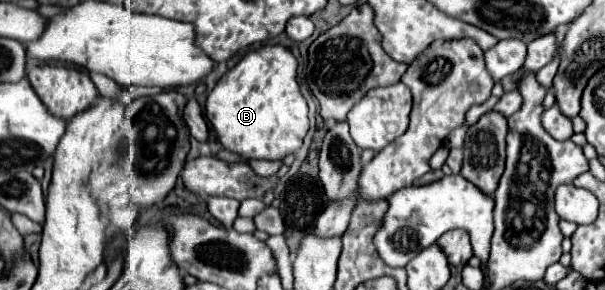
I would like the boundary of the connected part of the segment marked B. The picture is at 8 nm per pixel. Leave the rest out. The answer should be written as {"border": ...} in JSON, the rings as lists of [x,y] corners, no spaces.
{"border":[[[264,45],[256,51],[246,53],[236,67],[220,77],[216,87],[206,99],[206,119],[210,119],[212,129],[218,135],[218,141],[224,149],[240,153],[246,159],[270,159],[278,161],[284,155],[296,153],[302,145],[302,139],[308,131],[308,105],[300,93],[296,81],[298,61],[290,49],[284,45]]]}

